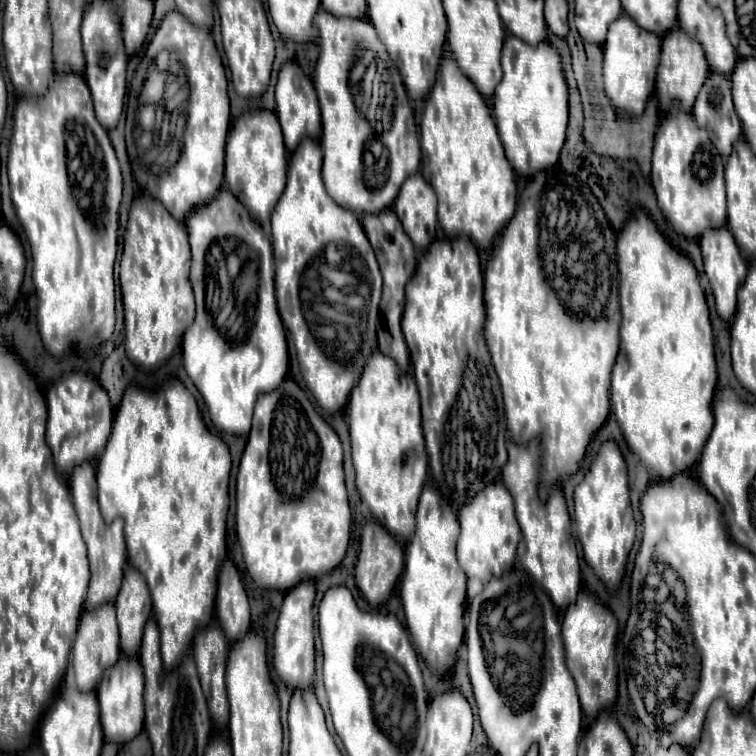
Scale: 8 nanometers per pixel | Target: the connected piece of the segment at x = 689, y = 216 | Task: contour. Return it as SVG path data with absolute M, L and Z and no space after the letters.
M670 111L660 119L650 179L658 197L658 205L668 217L668 223L688 241L700 239L706 229L718 229L726 225L724 163L708 133L696 127L690 113Z

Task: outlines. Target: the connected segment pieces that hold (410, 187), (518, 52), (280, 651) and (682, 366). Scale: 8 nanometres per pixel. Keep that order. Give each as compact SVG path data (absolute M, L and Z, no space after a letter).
M414 173L404 181L394 201L394 209L410 241L420 251L428 249L436 239L436 195L422 173Z
M510 35L502 49L502 71L502 81L494 93L492 115L512 169L520 177L532 177L538 171L552 169L564 145L568 123L568 87L560 55L548 43L530 47Z
M304 581L296 585L296 589L290 589L284 597L280 615L276 619L274 629L274 645L272 645L272 665L278 673L280 681L290 689L308 689L316 677L314 667L314 581Z
M638 211L634 219L630 219L622 231L620 239L616 245L618 253L618 269L620 269L620 307L622 307L622 325L620 325L620 353L616 359L616 365L612 369L612 379L610 386L610 404L613 415L616 415L616 421L622 429L622 435L630 447L632 453L636 453L642 461L642 465L648 469L650 477L654 481L670 481L676 473L688 473L694 463L698 461L704 441L708 439L708 433L712 431L714 418L712 413L712 403L714 393L717 387L717 366L714 359L714 339L712 339L712 325L708 317L708 307L704 299L704 289L700 287L698 273L692 265L692 261L684 255L680 255L674 247L666 243L662 233L656 229L656 225L648 219L646 213Z

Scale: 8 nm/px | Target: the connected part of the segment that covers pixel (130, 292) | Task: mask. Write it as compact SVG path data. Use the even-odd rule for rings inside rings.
M136 197L130 207L120 261L120 289L124 297L124 349L128 359L150 371L168 361L180 345L194 317L192 285L188 281L190 245L186 229L160 201Z

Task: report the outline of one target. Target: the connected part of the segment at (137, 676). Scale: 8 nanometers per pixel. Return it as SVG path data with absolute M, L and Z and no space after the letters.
M122 655L120 661L106 671L96 693L100 705L100 725L104 729L104 741L128 743L142 731L144 727L142 693L144 693L144 673L140 669L140 661L136 657Z

